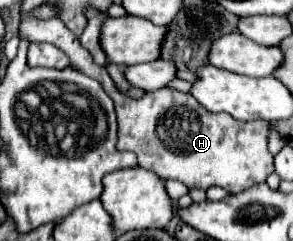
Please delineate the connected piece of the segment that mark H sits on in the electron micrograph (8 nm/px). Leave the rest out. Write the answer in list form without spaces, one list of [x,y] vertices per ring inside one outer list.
[[[30,18],[20,24],[20,32],[30,42],[50,42],[50,44],[58,46],[62,52],[68,54],[72,68],[96,78],[104,86],[106,94],[114,102],[116,116],[118,116],[118,144],[116,144],[116,148],[134,152],[138,156],[138,166],[156,172],[164,180],[180,180],[188,188],[208,190],[210,186],[220,186],[220,188],[228,190],[230,194],[244,192],[244,190],[252,188],[254,184],[264,182],[268,178],[268,174],[274,172],[274,158],[268,152],[268,126],[270,126],[268,122],[264,122],[264,120],[240,122],[224,112],[212,114],[212,112],[204,110],[204,106],[200,106],[200,102],[196,102],[196,98],[192,98],[192,94],[184,94],[184,92],[178,92],[172,88],[160,88],[154,92],[146,92],[138,100],[128,98],[126,94],[120,94],[120,90],[116,90],[116,84],[112,82],[108,70],[102,66],[96,66],[92,62],[92,56],[88,54],[88,50],[80,44],[80,40],[58,18],[52,18],[52,20]]]

